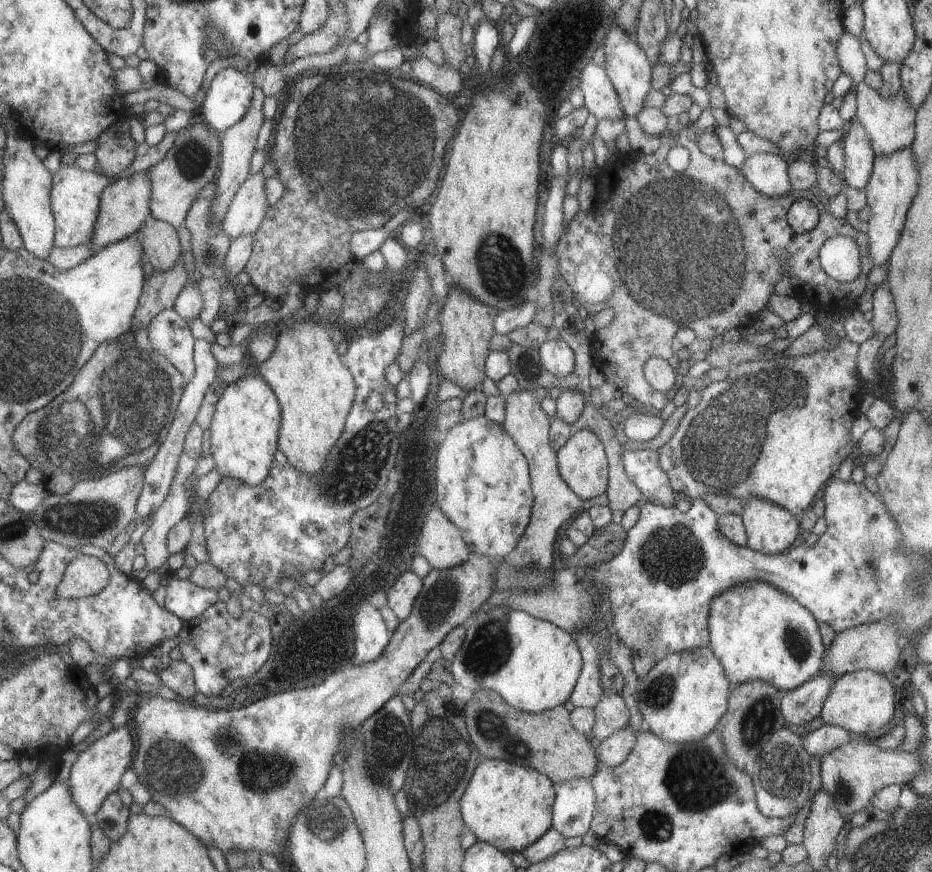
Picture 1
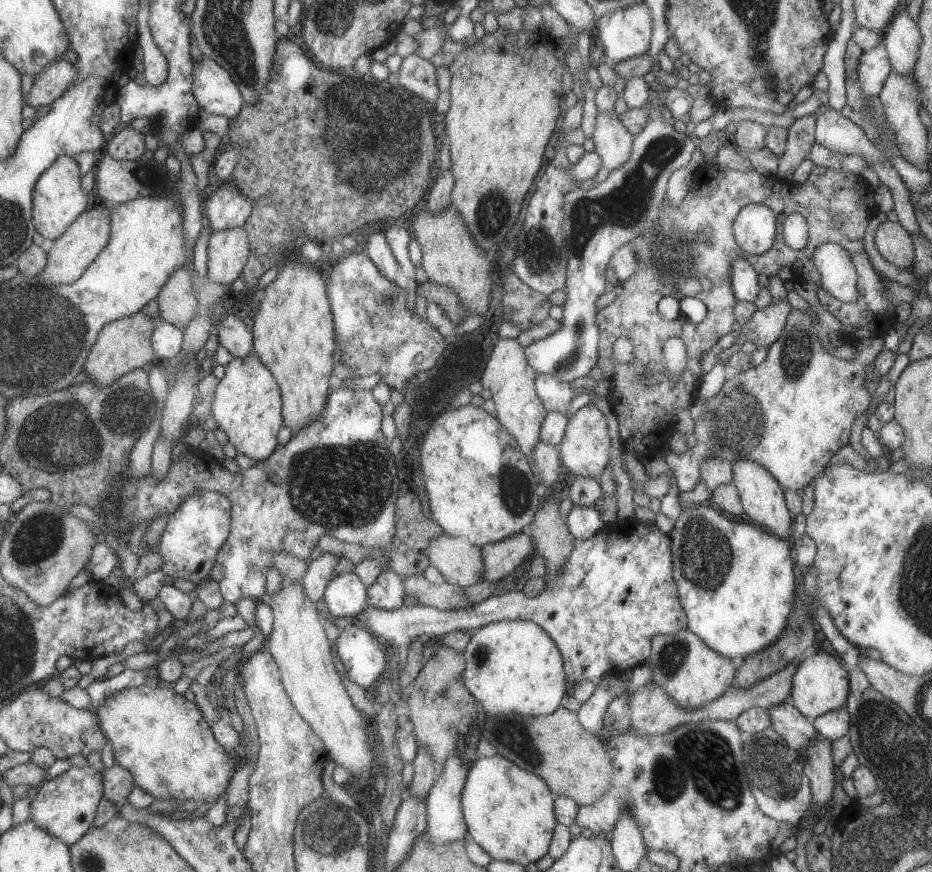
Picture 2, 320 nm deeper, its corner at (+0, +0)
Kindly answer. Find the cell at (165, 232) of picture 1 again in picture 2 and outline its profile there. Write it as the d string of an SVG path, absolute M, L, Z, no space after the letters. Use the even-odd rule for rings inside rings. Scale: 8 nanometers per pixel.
M187 269L173 270L155 300L160 320L173 324L175 328L185 329L197 311L195 292Z

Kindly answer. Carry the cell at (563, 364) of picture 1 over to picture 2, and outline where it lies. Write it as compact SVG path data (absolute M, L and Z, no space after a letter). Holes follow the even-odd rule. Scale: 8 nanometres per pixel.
M539 373L535 374L534 388L537 398L545 411L559 410L564 413L567 404L574 398L573 389L567 382L557 380L555 376Z

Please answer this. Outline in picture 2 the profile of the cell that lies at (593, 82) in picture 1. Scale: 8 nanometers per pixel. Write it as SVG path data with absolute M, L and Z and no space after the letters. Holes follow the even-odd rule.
M605 110L596 114L591 139L594 152L609 171L618 168L629 158L633 137L621 126L614 111Z

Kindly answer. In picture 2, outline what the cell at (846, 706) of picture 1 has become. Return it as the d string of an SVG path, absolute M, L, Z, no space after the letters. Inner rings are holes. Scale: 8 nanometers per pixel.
M817 649L813 656L804 656L803 659L797 662L797 668L791 676L791 698L789 703L795 706L802 716L809 720L813 720L831 712L831 710L839 710L845 706L847 700L847 690L849 690L849 680L847 672L843 670L838 658Z

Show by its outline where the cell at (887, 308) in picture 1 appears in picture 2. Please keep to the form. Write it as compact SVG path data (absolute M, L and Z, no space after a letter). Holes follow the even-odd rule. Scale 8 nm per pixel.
M885 221L873 232L873 241L881 258L895 268L913 268L913 244L909 234L898 224Z

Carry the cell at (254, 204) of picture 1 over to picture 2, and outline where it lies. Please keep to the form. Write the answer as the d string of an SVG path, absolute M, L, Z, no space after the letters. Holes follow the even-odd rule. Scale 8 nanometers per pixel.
M242 227L215 230L207 242L207 274L211 282L230 286L239 277L249 253L247 232Z

